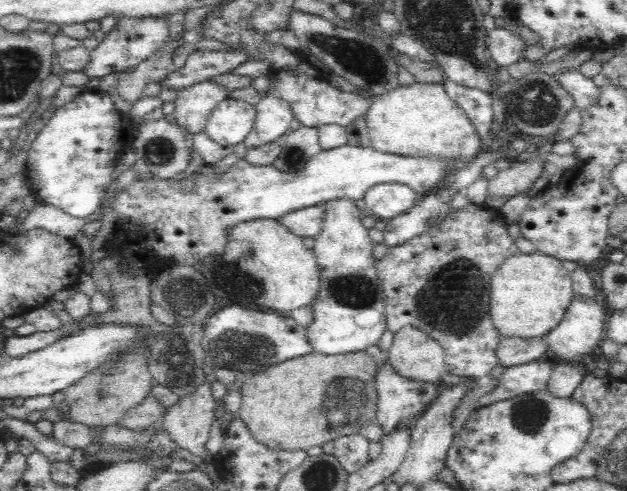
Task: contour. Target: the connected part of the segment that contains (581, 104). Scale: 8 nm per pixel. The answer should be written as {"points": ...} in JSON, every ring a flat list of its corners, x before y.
{"points":[[567,70,564,73,555,73,562,85,572,94,574,108,579,112,586,111,592,104,600,101,602,88,593,83,578,70]]}

